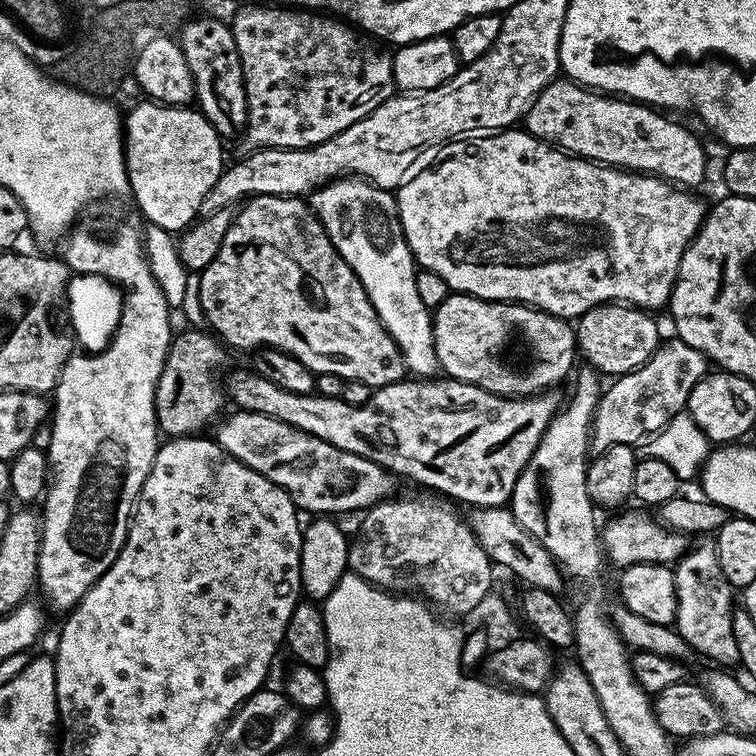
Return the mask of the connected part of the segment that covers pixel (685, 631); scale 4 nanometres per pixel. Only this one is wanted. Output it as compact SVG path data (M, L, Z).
M708 538L700 541L702 541L701 544L693 543L690 550L685 552L674 565L674 586L678 598L674 627L693 653L701 652L702 655L717 660L720 663L717 665L720 666L732 666L728 664L736 666L739 665L740 659L738 658L738 645L734 642L734 630L732 629L732 609L734 607L732 595L734 595L734 589L732 583L726 578L726 574L722 574L722 566L718 562L715 543Z

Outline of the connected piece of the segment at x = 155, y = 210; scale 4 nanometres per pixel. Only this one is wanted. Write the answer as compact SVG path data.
M159 102L136 104L122 120L124 129L124 161L128 167L130 196L136 199L140 212L151 227L161 228L173 234L185 231L200 216L200 207L210 194L214 182L218 182L226 167L224 152L220 149L222 138L204 113L192 106L177 106Z

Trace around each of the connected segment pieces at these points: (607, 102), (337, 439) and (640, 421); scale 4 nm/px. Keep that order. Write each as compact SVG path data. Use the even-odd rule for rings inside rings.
M557 78L545 84L531 97L526 113L526 130L552 147L574 156L583 156L585 160L630 172L651 174L685 190L696 190L708 172L708 156L704 153L704 144L690 129L683 128L678 121L667 120L664 116L667 115L647 104L601 94L575 80Z
M247 367L245 368L246 369L240 368L237 372L232 373L229 371L226 376L226 396L231 403L232 400L236 403L235 407L237 409L245 412L261 412L267 416L278 418L282 422L286 422L298 430L308 432L312 436L317 436L326 442L330 442L334 446L338 446L338 450L346 450L350 454L358 454L362 458L370 458L374 463L387 468L389 472L395 474L397 477L405 476L406 479L413 480L416 484L425 484L425 486L428 487L425 489L431 490L436 494L443 494L453 501L461 500L462 503L468 504L467 506L471 506L472 508L502 508L511 501L512 491L518 482L518 478L522 474L522 470L526 466L526 462L530 462L530 458L534 454L534 450L538 446L542 434L546 434L550 422L554 419L562 404L562 396L559 396L559 391L556 390L549 390L534 396L521 396L517 398L514 396L490 394L478 386L451 378L405 378L398 381L396 384L387 384L386 386L375 389L369 401L364 405L352 405L348 404L344 398L337 398L334 396L294 394L290 390L286 390L282 386L278 386L266 378L262 378L254 370L249 370Z
M678 338L663 341L640 368L620 377L601 395L594 418L594 433L590 446L600 455L613 445L637 445L647 436L666 428L686 407L690 391L710 371L710 361L704 353L694 350Z

